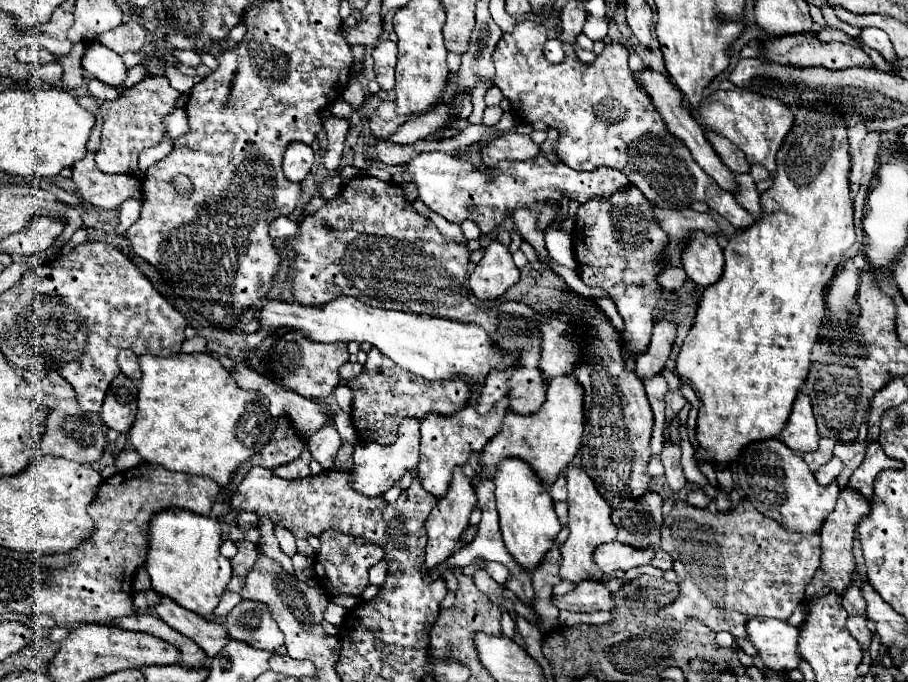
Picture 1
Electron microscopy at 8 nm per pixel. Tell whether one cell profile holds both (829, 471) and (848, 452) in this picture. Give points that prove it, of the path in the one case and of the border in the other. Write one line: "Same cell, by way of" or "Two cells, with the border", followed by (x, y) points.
Two cells, with the border (833, 456), (839, 457), (843, 463), (843, 471), (840, 473), (840, 476), (837, 478), (837, 480)

